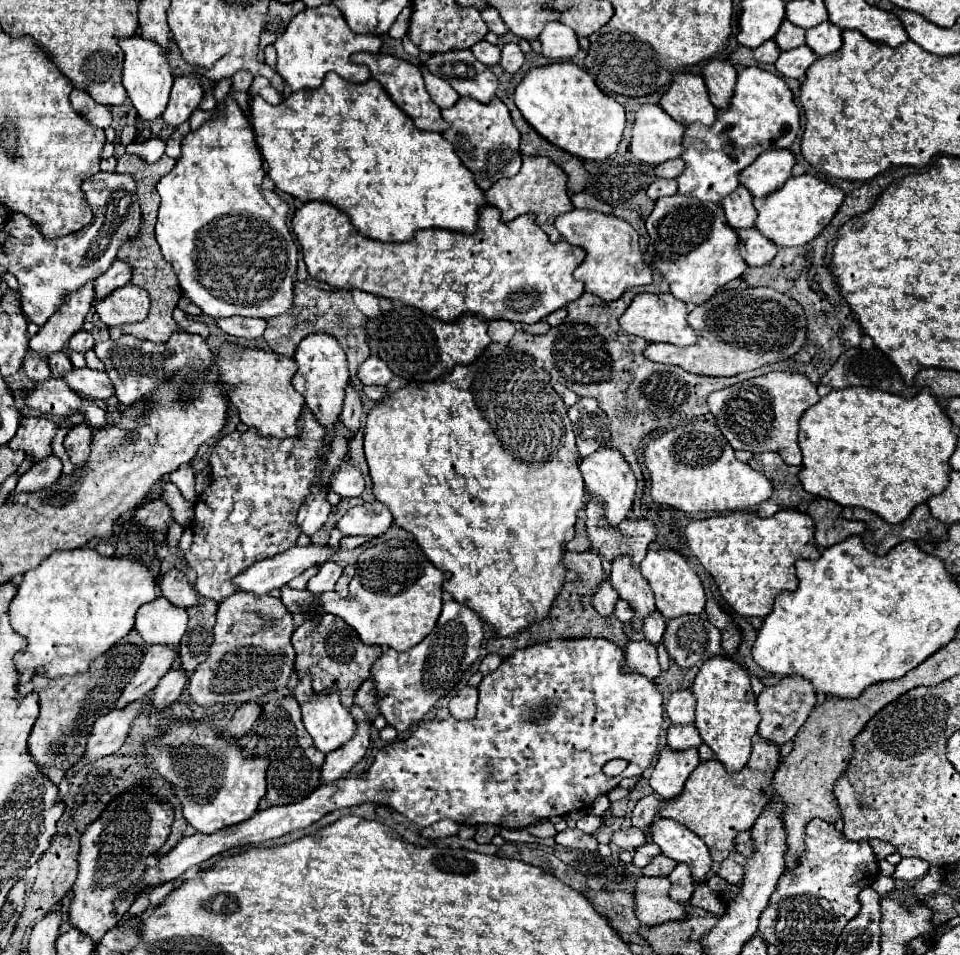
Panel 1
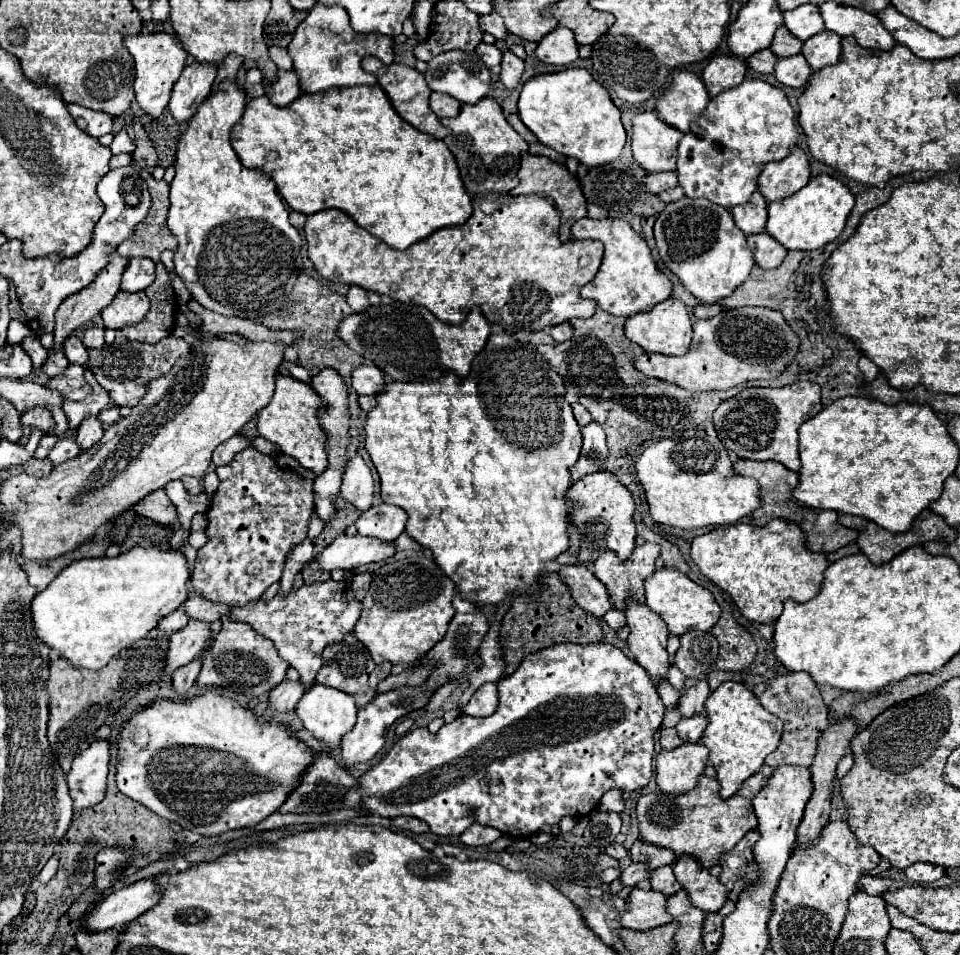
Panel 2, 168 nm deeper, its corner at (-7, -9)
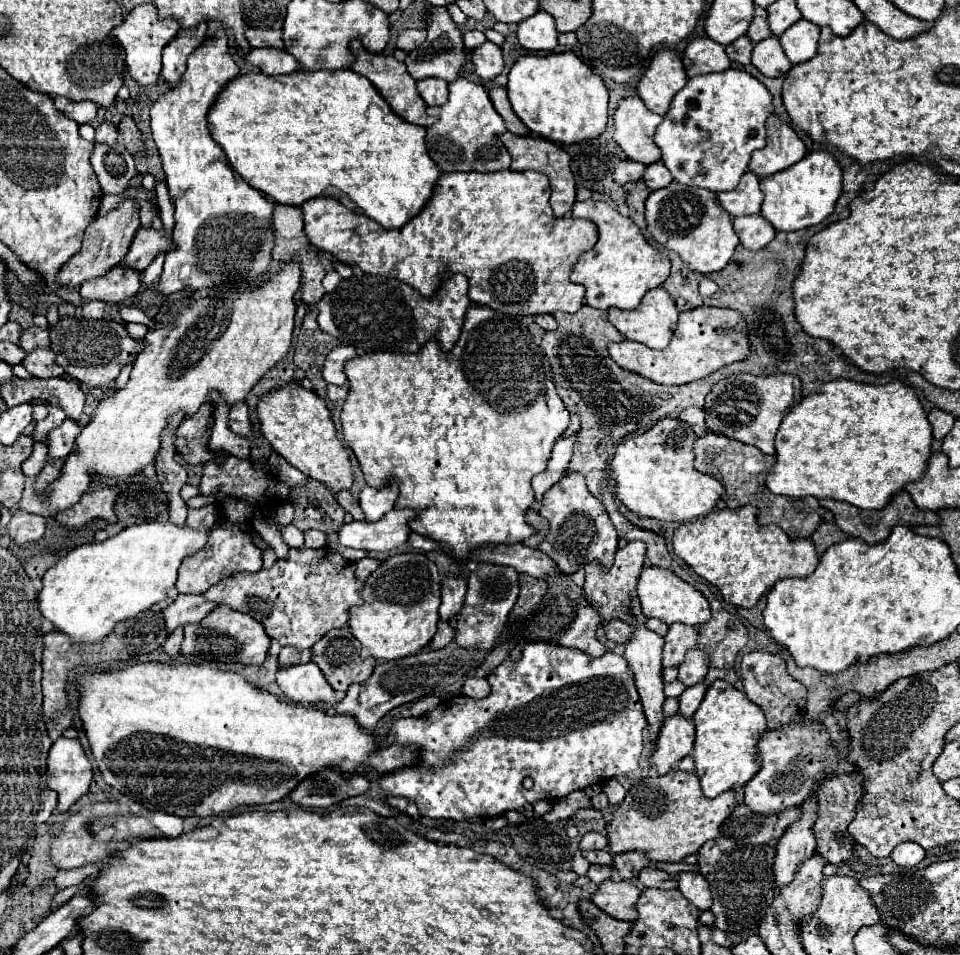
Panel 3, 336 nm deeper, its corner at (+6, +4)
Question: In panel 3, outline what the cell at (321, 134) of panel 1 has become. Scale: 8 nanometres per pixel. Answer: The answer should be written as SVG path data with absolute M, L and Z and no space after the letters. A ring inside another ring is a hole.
M351 69L313 71L313 73L297 71L297 73L289 73L289 75L281 75L281 77L267 77L263 73L239 75L219 93L217 101L213 103L213 107L209 111L209 129L211 129L211 135L217 141L217 145L223 147L223 151L225 151L225 155L229 159L229 165L249 185L253 185L255 189L259 189L267 197L271 197L275 203L299 207L299 205L303 205L305 201L309 201L313 197L327 197L329 195L333 199L341 201L351 211L357 211L357 213L377 221L383 229L399 229L405 223L409 223L413 217L417 217L421 213L421 209L425 207L425 203L435 193L435 183L441 177L441 169L437 167L437 163L433 163L433 159L429 159L429 153L425 151L425 127L407 123L397 113L393 113L389 103L385 103L385 99L381 99L379 91L373 87L373 83L369 83L369 79L365 79L363 75L357 75Z

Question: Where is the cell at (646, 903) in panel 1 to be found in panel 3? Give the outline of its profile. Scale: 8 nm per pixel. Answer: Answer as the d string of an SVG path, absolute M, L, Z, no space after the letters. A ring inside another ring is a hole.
M609 879L599 885L599 889L593 893L591 901L615 919L635 921L637 919L635 903L639 899L639 893L641 891L635 885L631 885L629 881L615 883Z

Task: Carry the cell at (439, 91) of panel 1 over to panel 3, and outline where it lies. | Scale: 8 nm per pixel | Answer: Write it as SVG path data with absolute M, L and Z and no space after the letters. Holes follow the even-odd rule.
M421 79L417 81L417 91L427 105L443 105L447 101L447 83L441 79Z

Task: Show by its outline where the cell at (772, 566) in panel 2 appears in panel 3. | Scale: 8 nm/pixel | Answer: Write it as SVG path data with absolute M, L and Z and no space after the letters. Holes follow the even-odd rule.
M741 507L741 509L723 509L723 511L711 511L705 517L699 517L695 521L683 523L677 527L675 535L673 535L673 551L675 555L679 555L697 575L701 575L703 579L707 579L709 583L717 585L723 599L727 603L733 603L737 607L755 607L757 601L781 579L789 579L789 577L797 577L797 579L805 579L809 577L817 563L817 551L811 543L811 539L789 539L781 529L777 529L777 525L759 525L755 513L749 513L749 507Z

